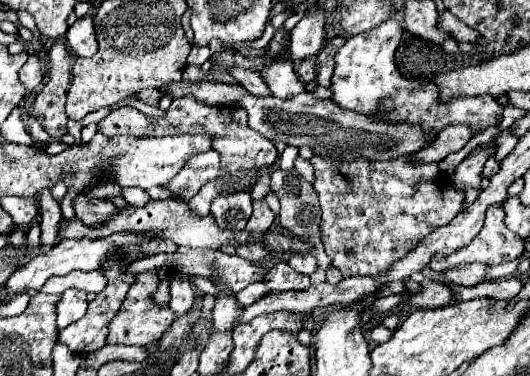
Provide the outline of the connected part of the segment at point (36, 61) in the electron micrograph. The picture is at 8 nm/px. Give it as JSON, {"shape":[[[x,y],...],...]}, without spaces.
{"shape":[[[32,54],[28,58],[28,62],[24,64],[24,68],[20,70],[20,82],[24,84],[24,88],[28,90],[38,90],[40,84],[44,80],[44,72],[42,72],[42,60],[38,54]]]}

